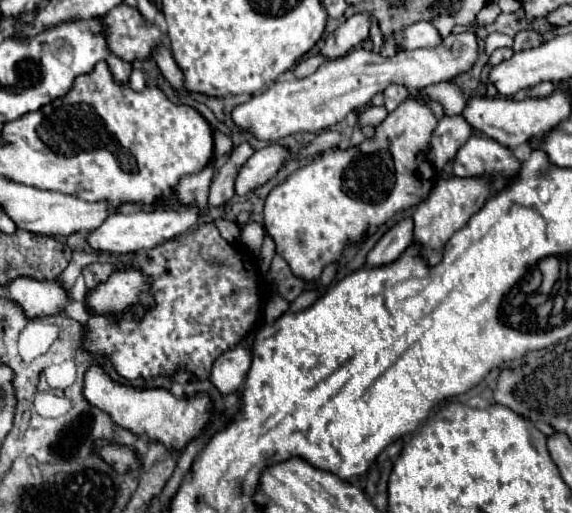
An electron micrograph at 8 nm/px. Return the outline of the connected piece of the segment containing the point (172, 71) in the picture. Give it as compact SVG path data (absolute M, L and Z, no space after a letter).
M159 47L155 53L155 61L161 69L161 73L165 75L165 79L171 83L171 87L175 91L185 91L185 83L183 83L183 71L179 69L179 65L175 63L171 51L167 47Z

